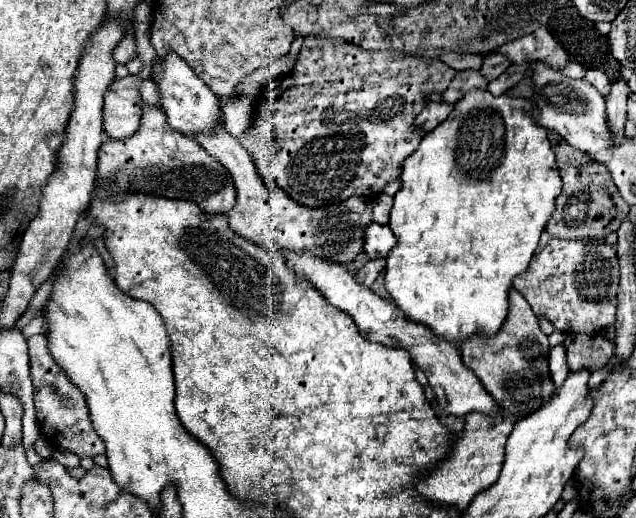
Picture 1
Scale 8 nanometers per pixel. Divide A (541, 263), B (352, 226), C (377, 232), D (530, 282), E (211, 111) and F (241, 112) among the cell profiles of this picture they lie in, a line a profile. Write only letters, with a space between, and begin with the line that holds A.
A D
B
C
E
F

